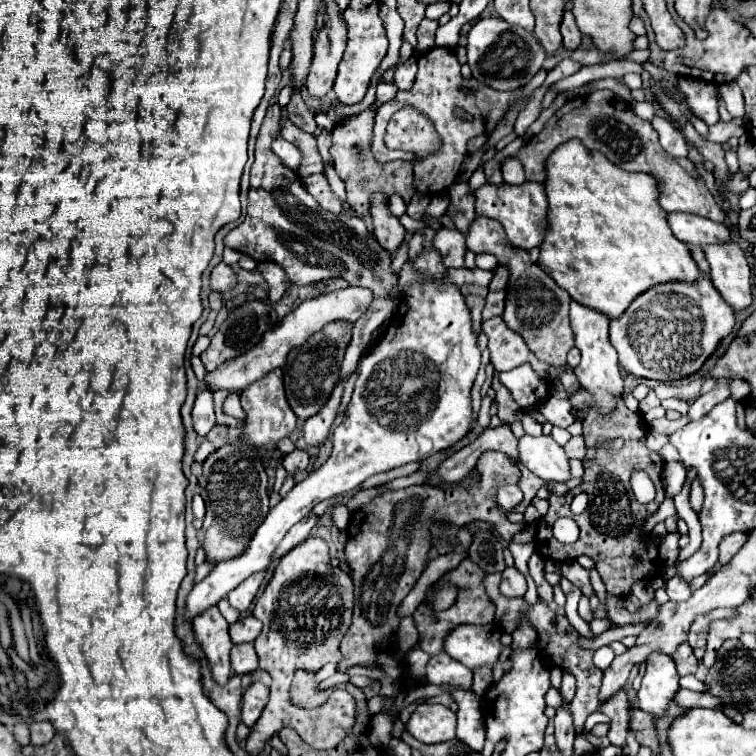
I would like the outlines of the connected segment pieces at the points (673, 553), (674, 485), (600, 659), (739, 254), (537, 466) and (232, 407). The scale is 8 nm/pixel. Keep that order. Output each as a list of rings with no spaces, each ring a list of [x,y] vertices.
[[[675,531],[672,533],[668,533],[664,543],[662,542],[659,546],[659,557],[660,560],[666,566],[672,566],[677,561],[679,555],[679,540],[680,534],[679,532]]]
[[[682,462],[666,463],[663,468],[663,484],[666,498],[674,498],[682,489],[686,472]]]
[[[600,647],[600,649],[594,651],[594,665],[602,671],[610,667],[612,659],[614,659],[614,651],[610,647]]]
[[[732,241],[720,245],[704,245],[702,251],[710,263],[712,283],[718,289],[718,293],[726,299],[726,303],[736,311],[748,307],[752,303],[752,273],[744,251]]]
[[[524,435],[518,439],[518,459],[534,475],[548,481],[568,481],[570,467],[564,449],[548,435],[532,437]]]
[[[230,393],[230,395],[226,397],[226,401],[224,401],[224,411],[226,411],[228,415],[234,415],[234,417],[244,419],[244,411],[242,411],[242,407],[240,407],[240,399],[238,399],[236,393]]]

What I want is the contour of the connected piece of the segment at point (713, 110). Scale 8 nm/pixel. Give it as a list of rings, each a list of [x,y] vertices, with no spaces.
[[[678,77],[678,91],[684,95],[684,105],[706,125],[714,125],[720,119],[716,85],[692,77]]]

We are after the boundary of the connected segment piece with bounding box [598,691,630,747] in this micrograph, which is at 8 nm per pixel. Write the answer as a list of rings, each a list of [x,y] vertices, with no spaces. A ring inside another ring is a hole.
[[[620,691],[614,697],[608,699],[608,703],[602,703],[598,711],[602,711],[604,715],[610,715],[610,731],[608,731],[608,739],[612,745],[624,747],[626,745],[626,737],[628,737],[628,699],[626,693]]]

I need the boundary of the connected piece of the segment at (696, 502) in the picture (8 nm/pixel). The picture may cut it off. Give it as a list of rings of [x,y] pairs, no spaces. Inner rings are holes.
[[[696,477],[694,481],[692,481],[692,485],[690,485],[690,505],[692,505],[692,509],[698,513],[700,509],[702,509],[702,501],[704,501],[704,489],[702,489],[702,485],[698,483],[700,479]]]

